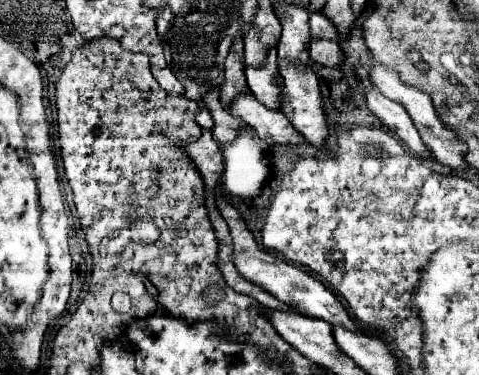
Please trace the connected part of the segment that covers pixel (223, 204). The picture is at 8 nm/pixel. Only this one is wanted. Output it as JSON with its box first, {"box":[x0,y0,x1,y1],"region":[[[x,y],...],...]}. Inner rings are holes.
{"box":[217,197,357,331],"region":[[[217,197],[217,209],[223,215],[225,223],[229,225],[229,231],[231,231],[231,237],[233,237],[233,263],[235,263],[241,277],[245,277],[247,281],[259,285],[263,291],[271,293],[273,297],[277,297],[279,301],[289,305],[293,311],[299,311],[299,313],[309,315],[309,317],[319,317],[319,319],[323,319],[323,321],[327,321],[331,325],[347,325],[347,329],[357,331],[357,327],[349,319],[347,311],[343,309],[343,305],[337,301],[337,297],[319,279],[311,277],[301,267],[297,267],[293,263],[287,263],[287,261],[283,261],[279,257],[273,257],[269,251],[261,249],[257,245],[257,241],[253,239],[251,231],[247,229],[247,225],[243,223],[237,209],[233,209],[225,199]]]}

